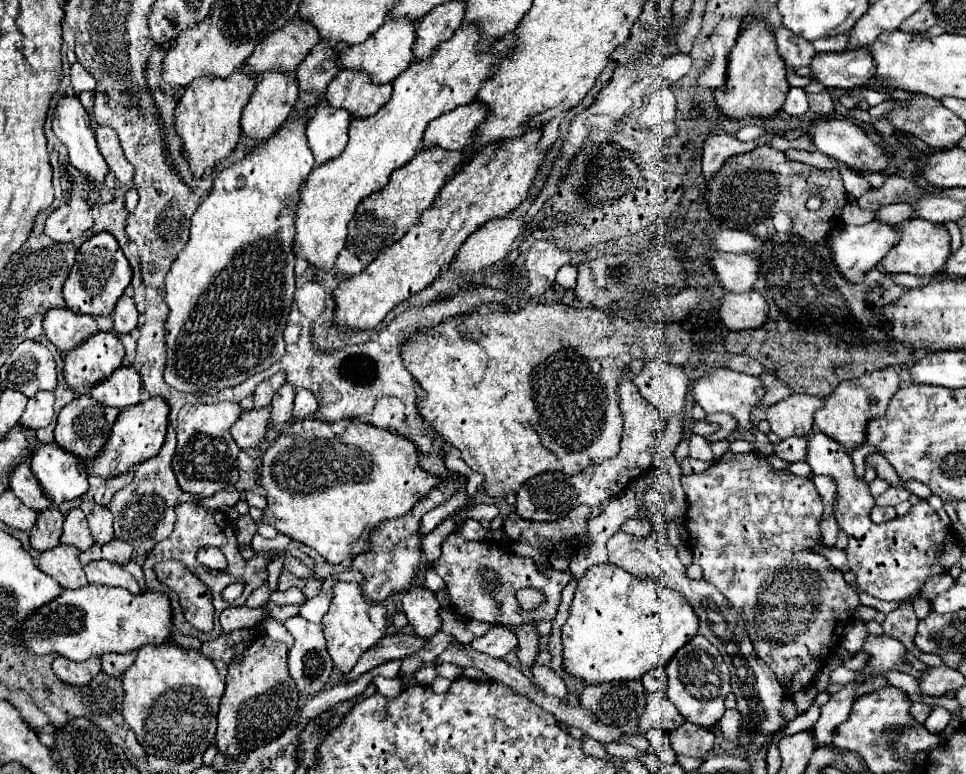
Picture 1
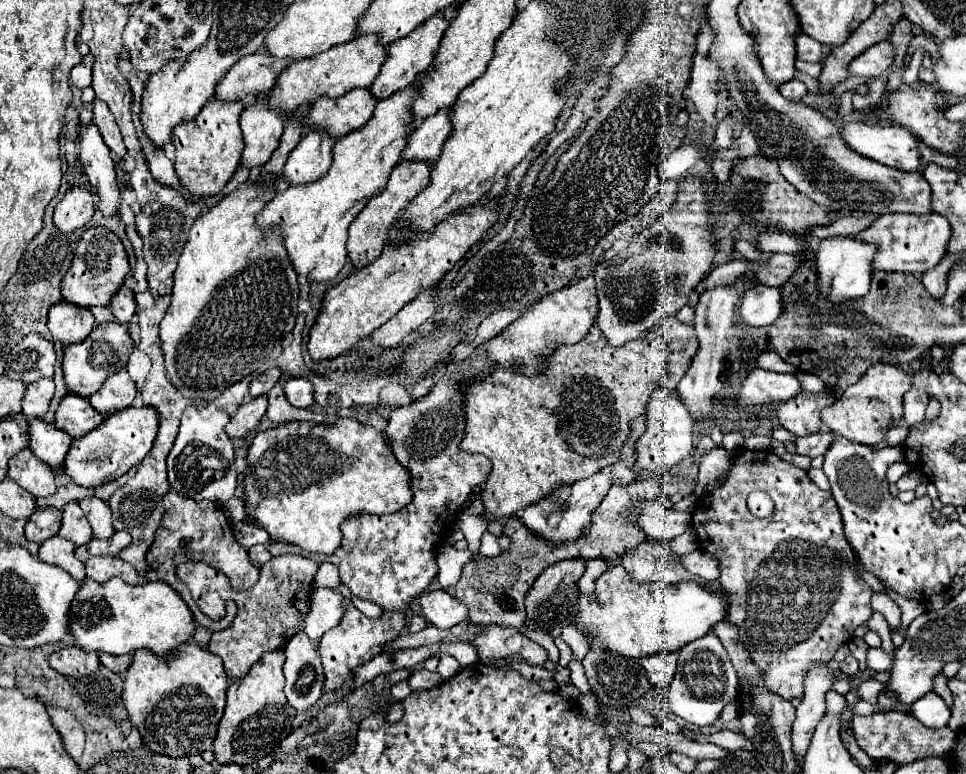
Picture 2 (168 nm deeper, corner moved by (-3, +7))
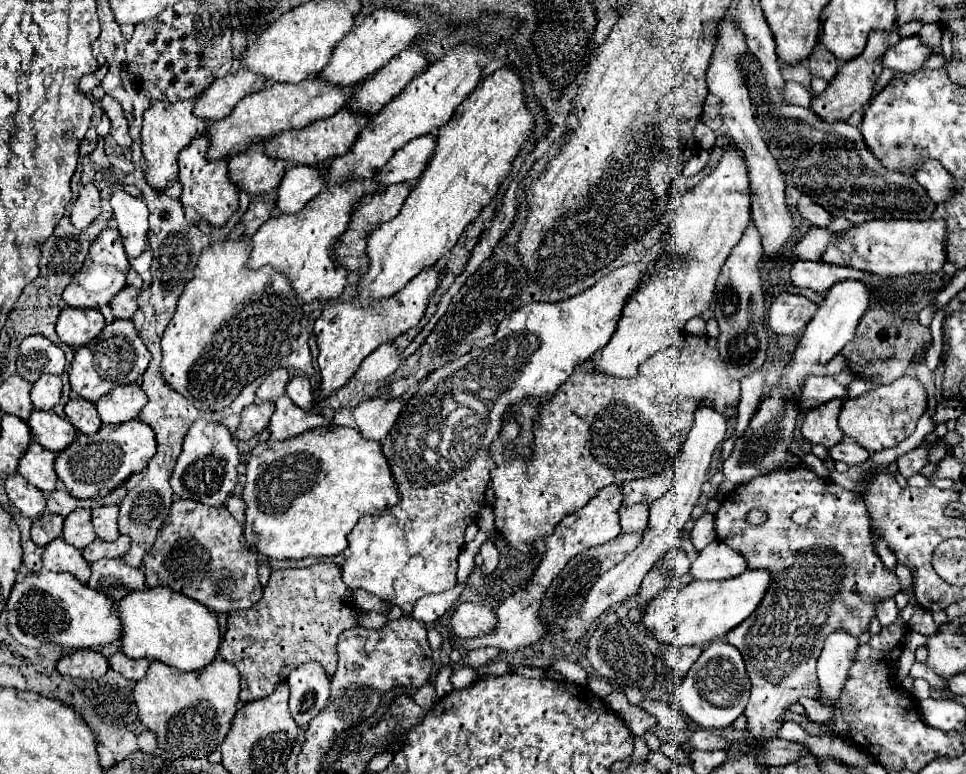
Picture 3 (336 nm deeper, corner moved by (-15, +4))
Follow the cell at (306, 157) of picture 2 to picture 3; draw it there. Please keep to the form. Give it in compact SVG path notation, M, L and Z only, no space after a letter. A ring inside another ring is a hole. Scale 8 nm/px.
M293 166L285 172L279 188L277 188L277 210L279 214L295 214L309 200L313 200L321 188L323 166Z

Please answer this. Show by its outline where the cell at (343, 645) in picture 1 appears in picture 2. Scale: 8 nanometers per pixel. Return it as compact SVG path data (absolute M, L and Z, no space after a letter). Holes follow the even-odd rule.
M343 599L343 619L339 621L337 627L333 627L331 631L327 631L321 637L319 643L319 655L323 659L323 667L325 667L325 691L335 691L339 689L351 675L351 669L355 669L357 665L363 665L367 661L371 661L375 655L379 655L381 645L393 641L395 637L399 637L399 633L405 627L405 615L403 613L393 613L393 611L383 611L381 617L371 619L367 615L363 615L351 599Z

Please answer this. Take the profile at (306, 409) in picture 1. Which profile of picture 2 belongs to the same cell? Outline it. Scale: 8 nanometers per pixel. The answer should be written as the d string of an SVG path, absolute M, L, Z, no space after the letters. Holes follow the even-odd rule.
M295 377L285 383L285 395L293 407L311 407L315 403L315 389L307 377Z

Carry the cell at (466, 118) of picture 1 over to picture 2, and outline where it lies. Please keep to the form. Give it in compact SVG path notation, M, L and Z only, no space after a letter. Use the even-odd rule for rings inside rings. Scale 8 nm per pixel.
M439 109L433 117L423 119L403 151L403 159L439 159L441 149L451 135L451 111Z

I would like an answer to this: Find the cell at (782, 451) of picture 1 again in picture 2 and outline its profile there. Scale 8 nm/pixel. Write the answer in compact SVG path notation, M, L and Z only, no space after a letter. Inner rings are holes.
M821 431L821 433L813 433L807 437L797 437L795 439L795 449L799 455L807 455L807 457L817 457L823 455L831 441L835 439L835 435L831 431Z

